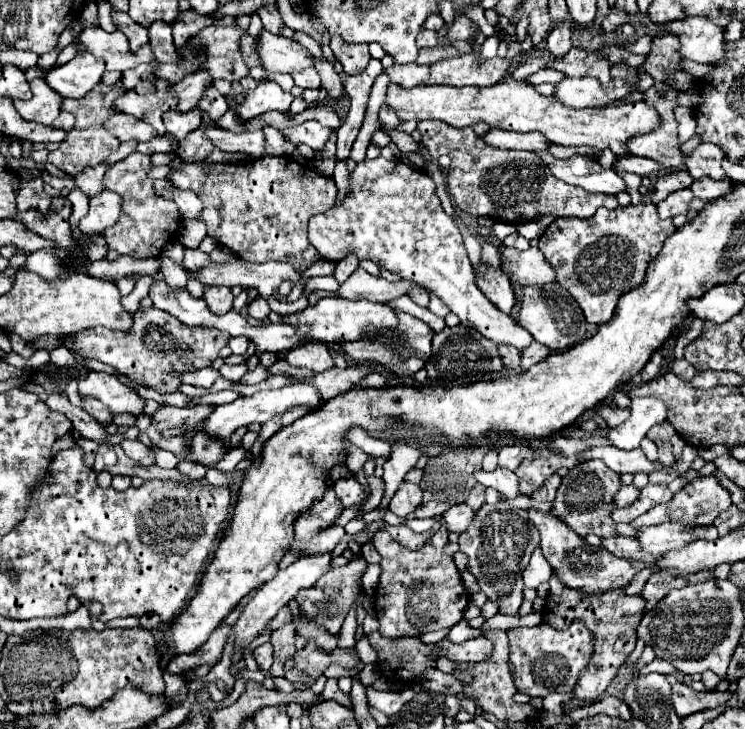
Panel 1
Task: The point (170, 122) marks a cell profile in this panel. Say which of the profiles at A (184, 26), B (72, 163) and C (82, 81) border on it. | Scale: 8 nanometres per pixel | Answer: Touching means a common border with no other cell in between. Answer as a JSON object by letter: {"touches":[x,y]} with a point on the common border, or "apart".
{"A":"apart","B":"apart","C":"apart"}

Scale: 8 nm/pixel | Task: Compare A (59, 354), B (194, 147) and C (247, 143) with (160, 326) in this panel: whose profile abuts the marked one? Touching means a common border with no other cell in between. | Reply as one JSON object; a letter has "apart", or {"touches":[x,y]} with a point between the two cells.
{"A":{"touches":[69,350]},"B":"apart","C":"apart"}

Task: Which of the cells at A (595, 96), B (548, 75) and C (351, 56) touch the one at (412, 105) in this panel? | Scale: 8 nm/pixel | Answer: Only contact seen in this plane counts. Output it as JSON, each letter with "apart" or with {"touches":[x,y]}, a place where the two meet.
{"A":{"touches":[578,108]},"B":{"touches":[529,82]},"C":"apart"}

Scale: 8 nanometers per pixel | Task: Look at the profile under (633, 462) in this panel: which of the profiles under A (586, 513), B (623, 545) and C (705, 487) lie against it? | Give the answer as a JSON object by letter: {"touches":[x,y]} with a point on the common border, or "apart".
{"A":{"touches":[602,462]},"B":"apart","C":"apart"}

